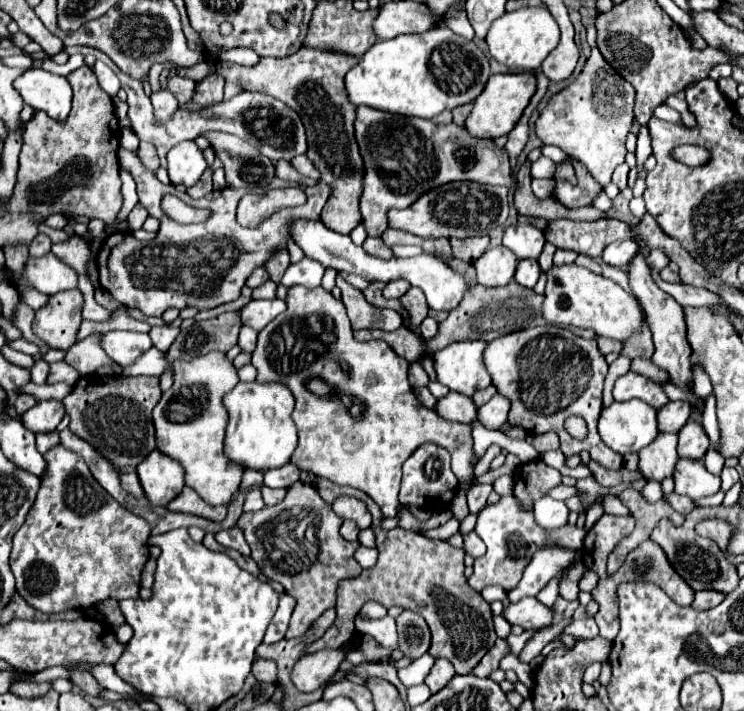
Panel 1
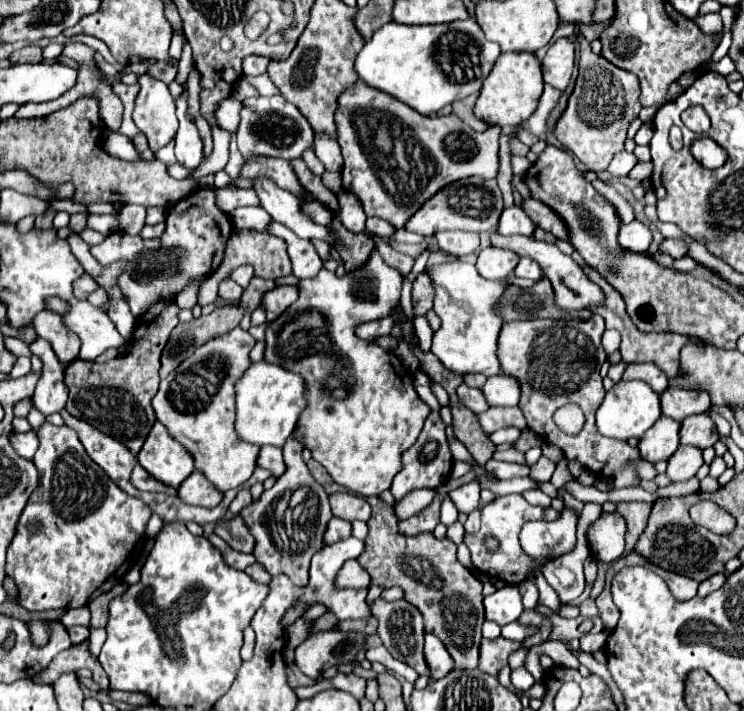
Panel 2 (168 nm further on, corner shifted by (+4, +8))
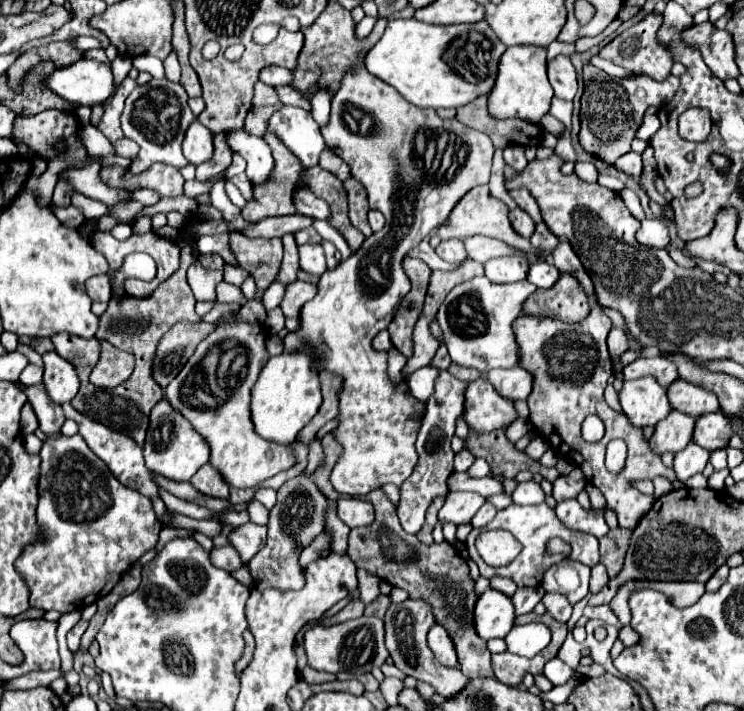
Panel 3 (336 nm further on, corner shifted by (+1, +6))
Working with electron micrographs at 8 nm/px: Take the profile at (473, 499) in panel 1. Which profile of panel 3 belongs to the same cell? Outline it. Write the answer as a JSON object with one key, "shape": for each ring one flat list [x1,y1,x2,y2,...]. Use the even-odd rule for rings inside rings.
{"shape":[[449,493,445,505,439,509,439,521,451,521,455,525,469,523,471,517,479,511,485,499,477,493]]}

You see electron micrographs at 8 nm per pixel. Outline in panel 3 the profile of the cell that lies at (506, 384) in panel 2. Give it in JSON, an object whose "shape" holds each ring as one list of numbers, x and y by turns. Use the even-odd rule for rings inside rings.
{"shape":[[517,365,511,369,493,369,491,373,487,373,487,381,495,387,495,391,501,397,519,401,519,399,529,397,533,377,525,369,519,369]]}

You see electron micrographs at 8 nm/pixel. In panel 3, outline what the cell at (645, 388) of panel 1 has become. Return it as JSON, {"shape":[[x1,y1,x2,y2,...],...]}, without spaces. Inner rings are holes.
{"shape":[[665,357,653,359,637,359,623,369,625,379,641,379,641,377,655,377,661,387,669,387,677,379,675,365]]}

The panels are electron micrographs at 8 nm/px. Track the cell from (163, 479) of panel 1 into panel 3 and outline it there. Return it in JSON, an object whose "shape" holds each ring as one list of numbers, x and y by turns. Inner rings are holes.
{"shape":[[159,401,151,411,151,423,147,429,143,455,145,465,151,473,163,475,171,481,189,481,209,461,207,443,201,437,197,437,189,421,179,417,179,413,175,413,175,409,167,405,167,401]]}

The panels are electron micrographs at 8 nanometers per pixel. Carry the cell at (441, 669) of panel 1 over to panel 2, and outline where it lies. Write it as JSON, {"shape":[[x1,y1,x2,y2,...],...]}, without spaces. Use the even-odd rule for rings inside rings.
{"shape":[[426,633,424,637,426,645,424,645,424,655,426,661,430,665,432,671,432,679,440,679,444,675,448,675,454,669,454,661,450,657,450,653,446,651,446,647,440,643,440,639,436,639,436,635]]}

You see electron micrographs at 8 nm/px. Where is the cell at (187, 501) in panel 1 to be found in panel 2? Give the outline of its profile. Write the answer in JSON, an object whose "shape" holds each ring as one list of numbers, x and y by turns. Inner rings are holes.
{"shape":[[194,471,178,487,178,497,186,503,200,505,200,507,216,507,222,501,222,493,200,471]]}

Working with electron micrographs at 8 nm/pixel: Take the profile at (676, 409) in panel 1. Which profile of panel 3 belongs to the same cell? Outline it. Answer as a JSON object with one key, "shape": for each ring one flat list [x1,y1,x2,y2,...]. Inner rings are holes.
{"shape":[[683,379,671,383,671,387,667,389,667,397,671,409,687,413,691,417,701,417,705,413,719,411,717,397,711,391,699,389,697,385,691,385,689,381]]}

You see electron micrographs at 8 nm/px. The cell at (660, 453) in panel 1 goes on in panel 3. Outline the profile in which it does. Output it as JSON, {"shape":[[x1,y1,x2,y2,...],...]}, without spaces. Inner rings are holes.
{"shape":[[671,411,663,421,659,421,659,425,655,425,655,433,649,439,651,451,657,455,679,453,691,441,693,425,695,425,693,417,687,417,685,413,679,411]]}

